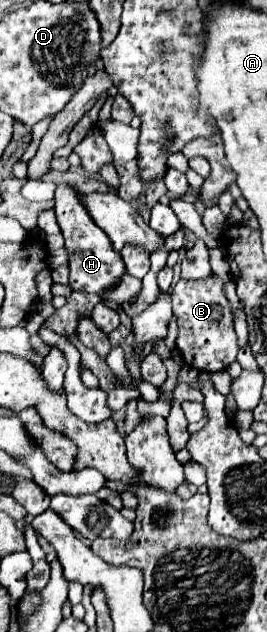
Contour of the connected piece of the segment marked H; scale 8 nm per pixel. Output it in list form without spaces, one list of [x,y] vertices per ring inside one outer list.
[[[59,183],[55,189],[55,213],[57,213],[57,223],[61,227],[61,233],[65,237],[65,249],[69,253],[69,285],[75,291],[87,291],[87,293],[97,293],[101,295],[109,285],[117,283],[117,277],[125,273],[125,265],[121,261],[121,255],[113,251],[113,245],[109,237],[91,221],[89,211],[83,207],[81,193],[67,183]]]

